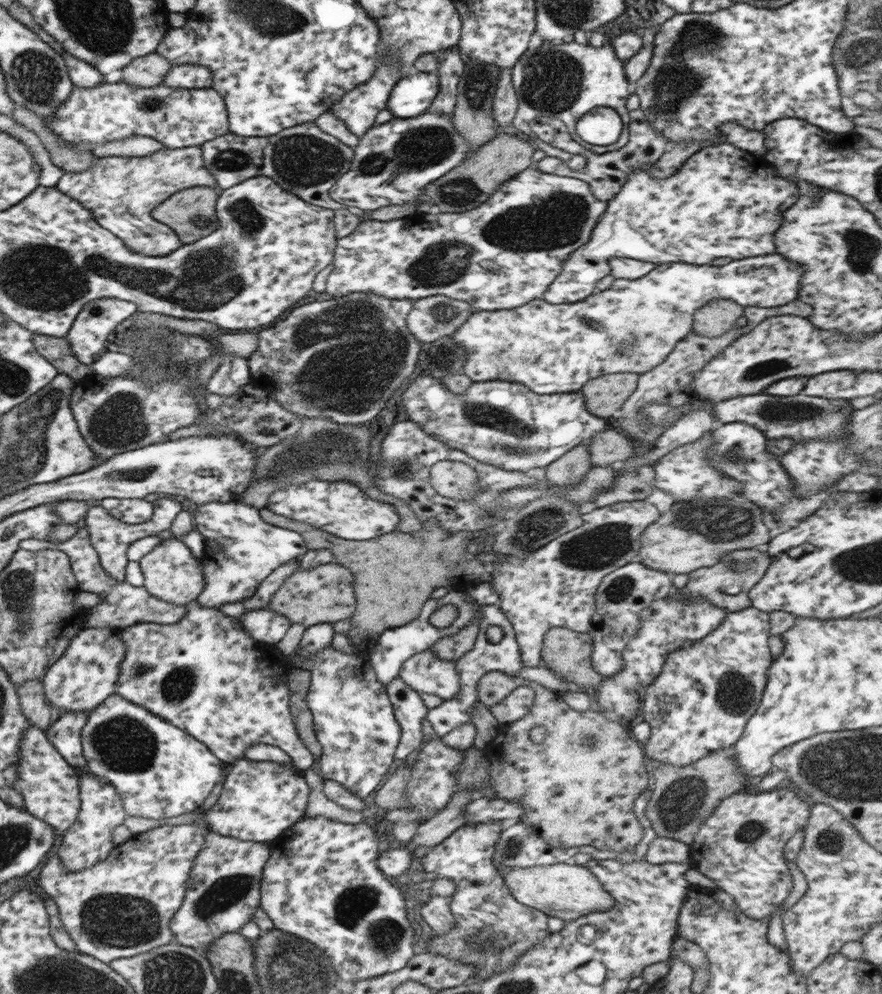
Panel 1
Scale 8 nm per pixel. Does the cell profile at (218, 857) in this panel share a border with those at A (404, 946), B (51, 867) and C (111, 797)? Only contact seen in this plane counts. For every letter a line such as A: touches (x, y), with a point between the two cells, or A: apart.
A: touches (260, 874)
B: touches (184, 889)
C: apart

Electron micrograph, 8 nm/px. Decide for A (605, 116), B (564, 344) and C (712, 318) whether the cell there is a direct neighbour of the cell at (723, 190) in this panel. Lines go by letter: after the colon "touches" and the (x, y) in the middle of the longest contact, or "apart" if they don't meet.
A: apart
B: touches (566, 302)
C: apart

